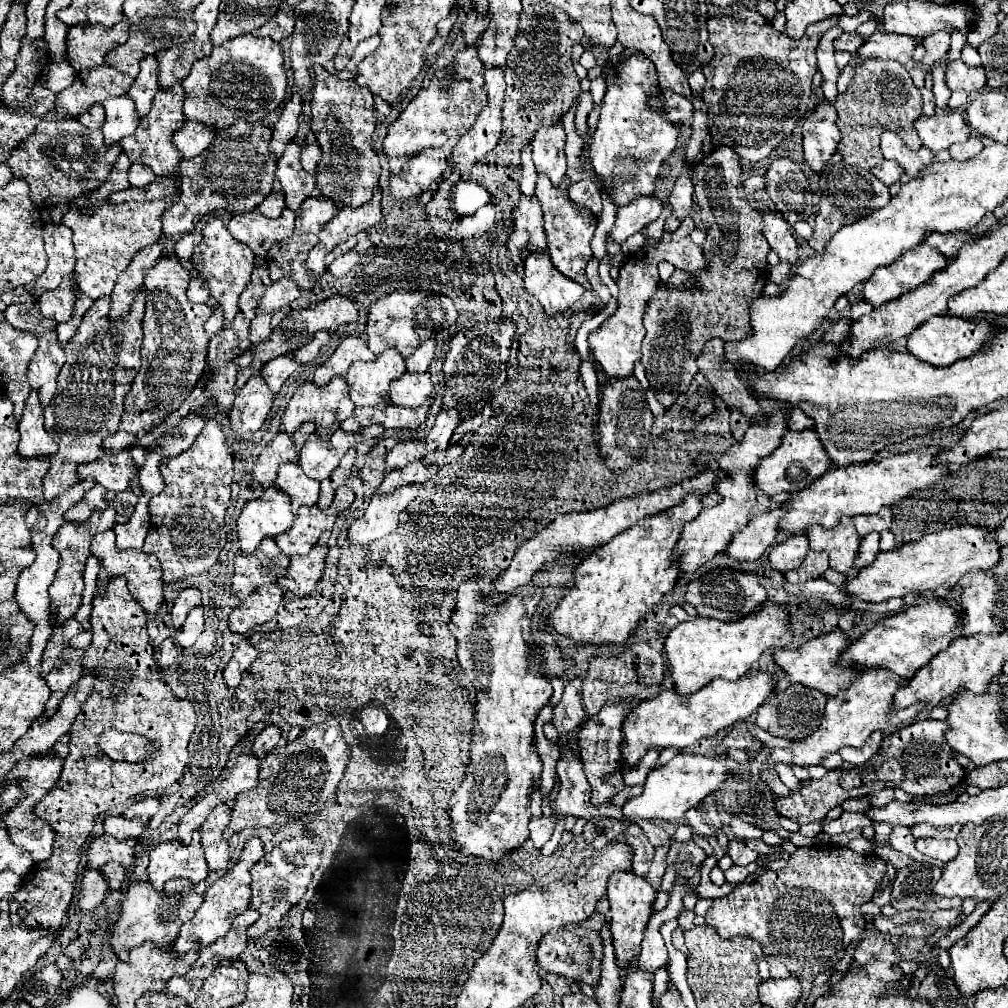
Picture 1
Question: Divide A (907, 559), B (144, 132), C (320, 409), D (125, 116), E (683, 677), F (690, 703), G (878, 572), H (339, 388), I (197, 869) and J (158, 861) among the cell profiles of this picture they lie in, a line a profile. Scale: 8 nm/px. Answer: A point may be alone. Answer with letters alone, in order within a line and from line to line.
A G
B
C H
D
E
F
I J

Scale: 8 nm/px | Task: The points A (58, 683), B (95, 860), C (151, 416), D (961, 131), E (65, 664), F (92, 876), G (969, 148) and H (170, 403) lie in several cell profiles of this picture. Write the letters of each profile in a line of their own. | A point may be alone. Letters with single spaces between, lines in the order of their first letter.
A E
B
C H
D
F
G

